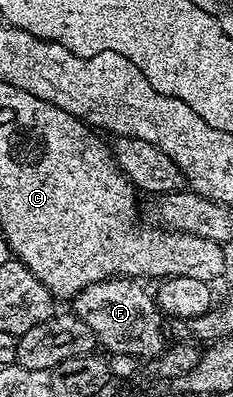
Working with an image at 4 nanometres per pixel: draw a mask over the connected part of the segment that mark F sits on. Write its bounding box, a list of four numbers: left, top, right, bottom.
[71,278,166,360]

